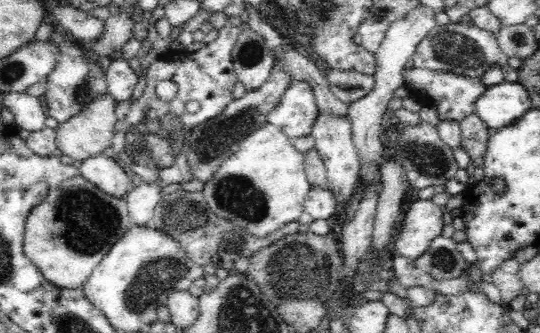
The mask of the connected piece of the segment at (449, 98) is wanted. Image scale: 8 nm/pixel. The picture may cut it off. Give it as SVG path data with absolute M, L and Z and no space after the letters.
M410 68L402 71L404 83L413 85L417 89L423 89L425 94L415 93L410 97L416 97L422 106L436 105L440 121L447 119L461 123L465 120L474 119L475 103L483 92L487 90L486 85L482 83L482 78L472 78L454 74L444 70L432 71L426 68Z

